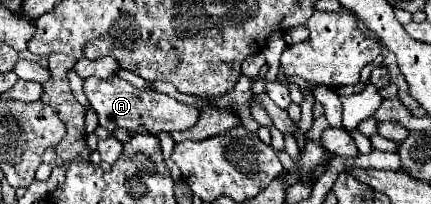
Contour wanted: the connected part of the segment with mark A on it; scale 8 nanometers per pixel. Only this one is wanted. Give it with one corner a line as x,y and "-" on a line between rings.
110,77
110,79
86,79
84,81
84,91
88,87
88,99
92,109
98,115
98,121
106,129
114,127
124,127
128,131
150,131
154,135
158,133
170,133
170,131
186,131
194,127
198,121
200,109
184,105
168,95
162,95
158,91
150,89
138,89
132,83
120,79
120,77

